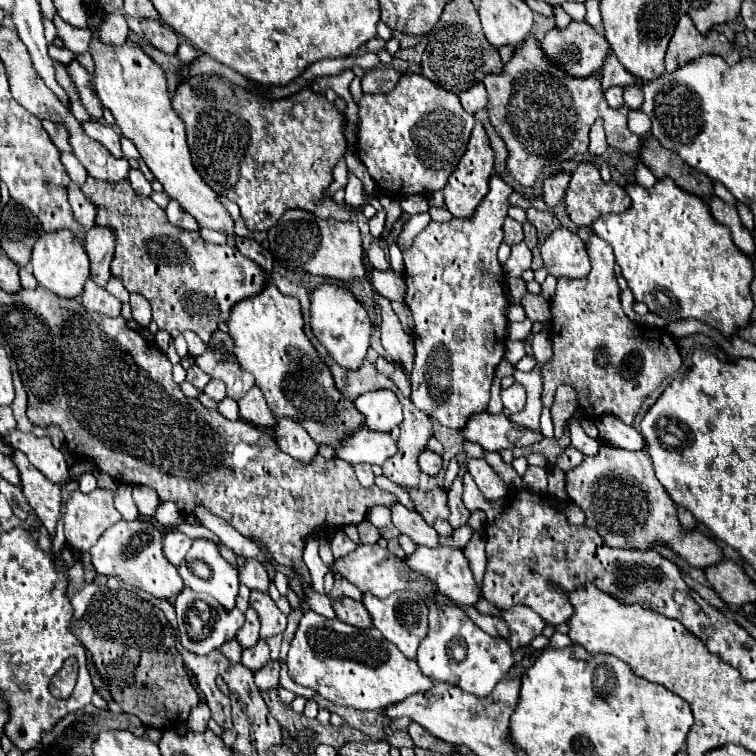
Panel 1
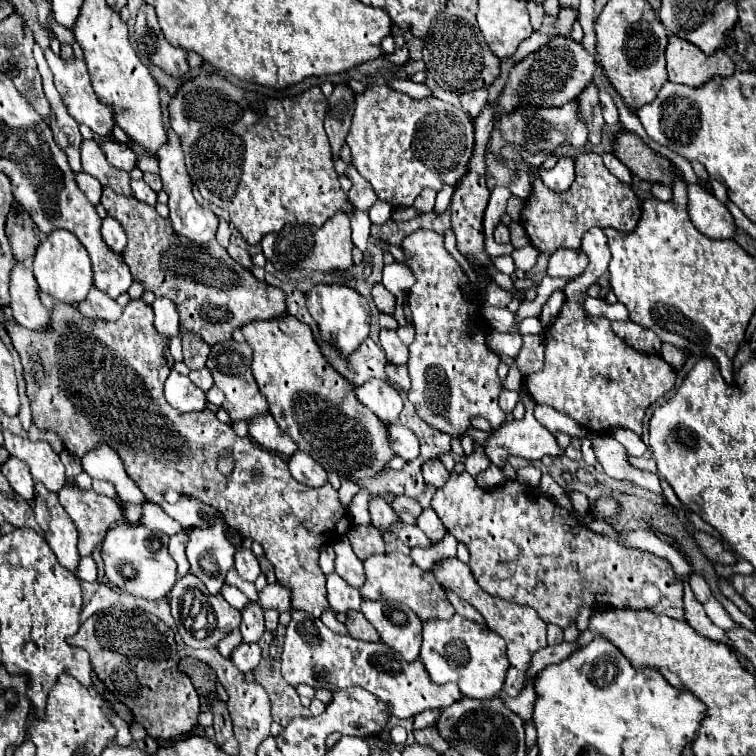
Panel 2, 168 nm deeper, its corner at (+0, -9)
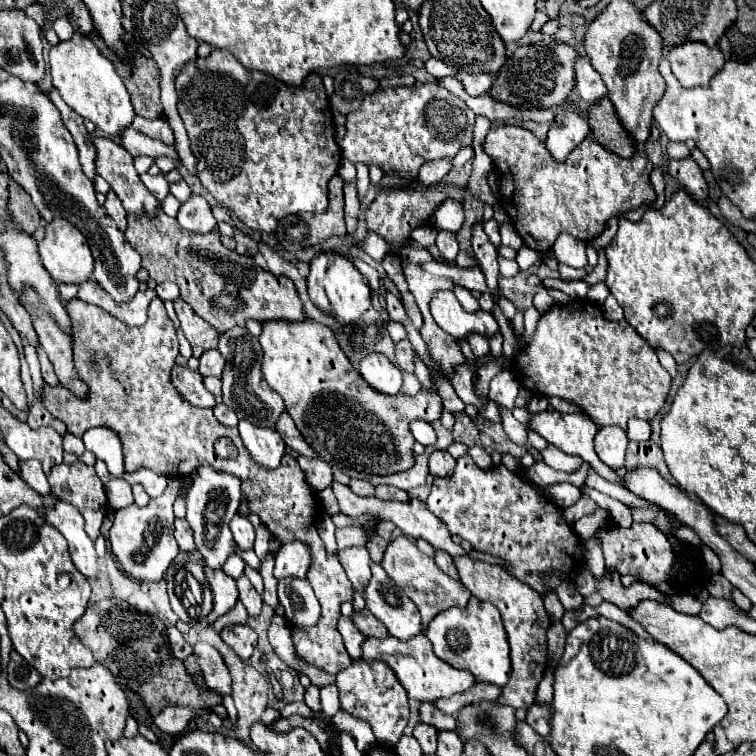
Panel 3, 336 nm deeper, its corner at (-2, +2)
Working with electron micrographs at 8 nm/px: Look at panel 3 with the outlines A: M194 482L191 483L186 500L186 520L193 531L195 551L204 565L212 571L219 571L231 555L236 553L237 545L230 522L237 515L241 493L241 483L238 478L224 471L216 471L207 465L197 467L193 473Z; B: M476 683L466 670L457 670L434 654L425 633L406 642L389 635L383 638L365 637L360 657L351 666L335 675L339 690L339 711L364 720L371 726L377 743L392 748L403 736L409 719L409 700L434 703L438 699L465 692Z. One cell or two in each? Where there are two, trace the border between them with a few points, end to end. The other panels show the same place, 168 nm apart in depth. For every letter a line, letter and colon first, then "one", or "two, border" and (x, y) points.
A: one
B: two, border (354, 661), (373, 662), (378, 660), (383, 662), (393, 672), (409, 699)

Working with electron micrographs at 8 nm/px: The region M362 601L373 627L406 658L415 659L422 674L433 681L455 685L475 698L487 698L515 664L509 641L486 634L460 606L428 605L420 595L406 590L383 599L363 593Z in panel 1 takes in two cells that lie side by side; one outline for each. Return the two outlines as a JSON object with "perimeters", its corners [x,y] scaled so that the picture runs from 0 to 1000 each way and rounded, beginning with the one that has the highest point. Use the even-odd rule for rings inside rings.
{"perimeters":[[[[537,780],[526,782],[513,791],[503,792],[497,787],[480,784],[480,799],[497,829],[511,848],[517,849],[537,870],[552,870],[553,853],[558,851],[567,833],[567,800],[556,787]]],[[[567,800],[566,820],[566,840],[553,853],[549,870],[558,892],[573,901],[602,906],[628,923],[644,923],[681,878],[673,848],[643,839],[608,802]]]]}

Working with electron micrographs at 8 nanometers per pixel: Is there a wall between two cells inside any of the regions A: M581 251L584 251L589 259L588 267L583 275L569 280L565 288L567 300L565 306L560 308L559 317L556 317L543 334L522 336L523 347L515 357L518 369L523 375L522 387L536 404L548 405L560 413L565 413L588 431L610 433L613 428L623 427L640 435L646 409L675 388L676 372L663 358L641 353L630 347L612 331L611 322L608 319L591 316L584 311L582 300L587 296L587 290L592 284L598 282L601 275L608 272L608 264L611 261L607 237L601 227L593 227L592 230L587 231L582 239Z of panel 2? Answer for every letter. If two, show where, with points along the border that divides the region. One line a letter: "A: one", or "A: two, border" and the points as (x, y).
A: two, border (543, 334), (544, 359), (542, 366), (523, 377)

